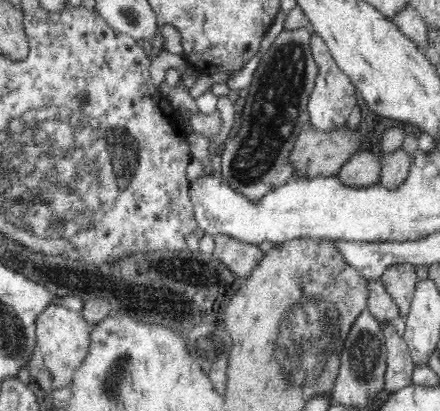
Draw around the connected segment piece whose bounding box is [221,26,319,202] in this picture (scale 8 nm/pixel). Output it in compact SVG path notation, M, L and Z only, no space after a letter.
M300 27L291 31L282 31L271 44L260 63L253 72L251 84L246 88L246 104L242 110L240 130L234 138L227 137L221 155L221 175L228 184L240 194L247 195L252 201L259 201L267 192L274 191L286 184L296 175L295 166L291 162L291 152L296 140L309 124L310 111L308 101L312 94L316 77L319 73L318 65L312 54L311 38L314 34L312 27Z

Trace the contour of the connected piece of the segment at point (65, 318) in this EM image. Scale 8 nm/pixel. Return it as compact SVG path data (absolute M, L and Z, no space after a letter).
M54 303L48 304L47 308L37 316L35 323L37 350L53 377L53 390L68 388L71 385L76 369L87 356L90 333L91 330L88 330L88 324L83 318L83 314L72 312L64 306L58 306Z

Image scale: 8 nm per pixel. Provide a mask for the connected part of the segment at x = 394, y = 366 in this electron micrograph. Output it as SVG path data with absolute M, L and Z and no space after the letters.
M384 324L383 333L385 337L385 347L387 348L387 366L385 370L385 388L390 393L396 393L406 386L413 385L412 370L414 361L411 358L410 350L404 338L390 326Z

